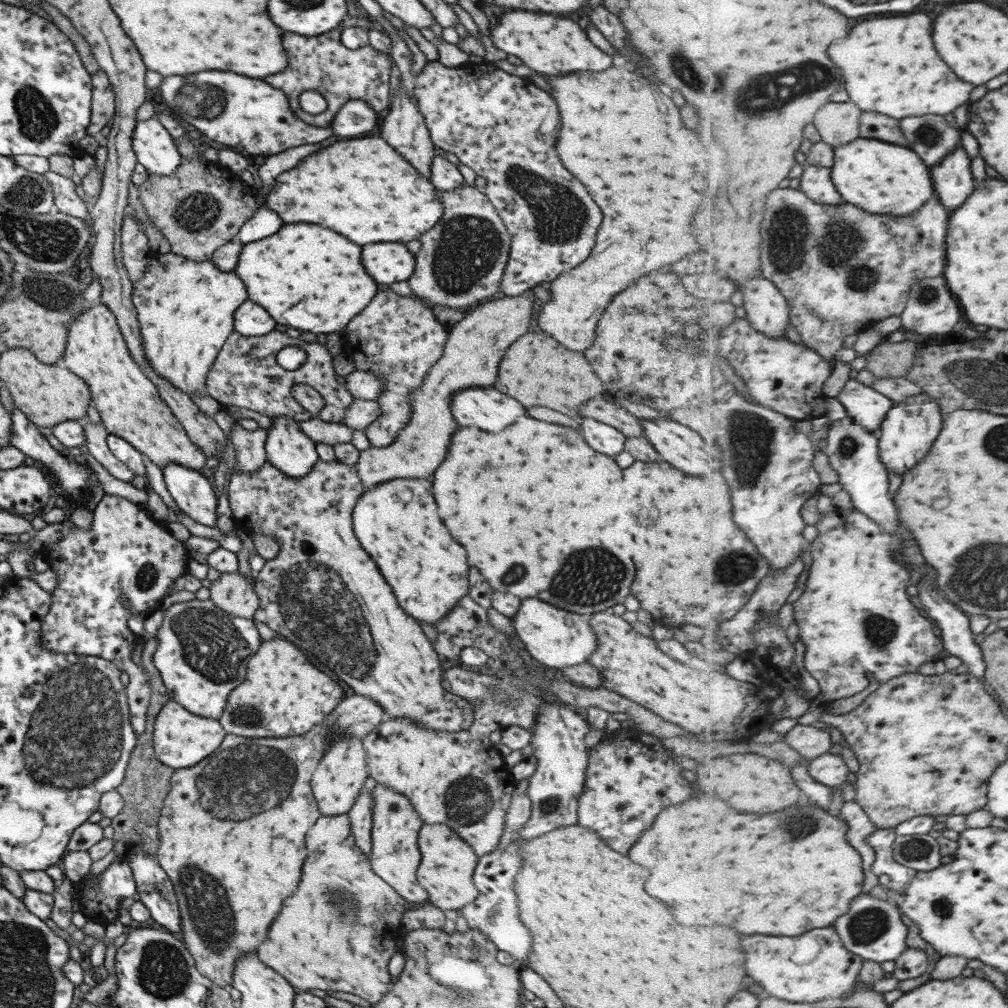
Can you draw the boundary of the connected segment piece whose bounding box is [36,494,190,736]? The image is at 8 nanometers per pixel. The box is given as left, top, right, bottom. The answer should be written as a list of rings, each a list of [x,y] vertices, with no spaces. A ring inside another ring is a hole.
[[[105,494],[92,511],[93,522],[88,530],[74,526],[58,543],[48,545],[36,553],[41,553],[50,565],[50,570],[58,573],[57,587],[51,593],[52,605],[41,622],[41,645],[52,653],[99,657],[103,661],[112,662],[121,672],[126,672],[130,680],[125,689],[129,719],[134,732],[140,736],[146,728],[151,683],[145,668],[138,667],[132,661],[131,654],[135,646],[143,643],[143,640],[130,631],[128,620],[134,615],[145,618],[161,608],[161,601],[173,590],[176,580],[187,574],[190,556],[183,542],[176,540],[165,525],[152,518],[147,509],[126,498]],[[122,595],[128,598],[129,608],[122,605]]]

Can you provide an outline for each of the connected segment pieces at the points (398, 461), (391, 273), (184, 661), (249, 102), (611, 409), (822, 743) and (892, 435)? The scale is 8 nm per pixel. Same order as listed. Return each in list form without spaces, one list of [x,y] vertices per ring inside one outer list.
[[[525,290],[518,296],[495,297],[482,302],[466,311],[465,317],[448,329],[449,339],[446,341],[442,358],[439,358],[430,372],[425,376],[422,386],[409,394],[411,400],[411,417],[408,424],[399,431],[395,441],[382,448],[372,446],[359,453],[358,462],[355,464],[358,476],[365,490],[373,489],[377,484],[394,479],[428,478],[442,462],[448,452],[450,438],[454,430],[458,430],[458,424],[454,422],[454,416],[450,412],[451,396],[457,391],[468,386],[492,386],[498,378],[498,364],[506,352],[506,348],[516,342],[522,334],[526,334],[534,320],[534,308],[536,308],[537,294],[532,290]]]
[[[394,242],[362,246],[362,264],[378,284],[407,281],[415,269],[415,254]]]
[[[193,599],[187,602],[174,603],[163,609],[163,621],[157,630],[158,648],[152,656],[154,667],[159,670],[161,679],[169,695],[191,713],[219,720],[225,709],[229,692],[241,685],[246,678],[246,667],[252,656],[262,646],[253,619],[245,619],[219,609],[212,599]]]
[[[206,70],[188,76],[167,76],[160,86],[160,96],[168,110],[224,146],[244,150],[246,154],[275,155],[302,144],[316,144],[332,136],[331,127],[306,124],[294,116],[282,90],[254,78],[222,70]]]
[[[598,395],[590,402],[584,402],[584,406],[580,406],[580,414],[617,428],[626,437],[643,436],[640,419],[625,408],[610,402],[606,396]]]
[[[797,724],[784,735],[783,741],[792,747],[798,758],[809,762],[828,753],[834,746],[830,731],[812,725]]]
[[[922,393],[897,403],[879,433],[882,460],[889,470],[904,474],[912,470],[914,466],[918,466],[928,456],[934,442],[940,438],[942,428],[944,428],[944,418],[941,403],[930,393]]]

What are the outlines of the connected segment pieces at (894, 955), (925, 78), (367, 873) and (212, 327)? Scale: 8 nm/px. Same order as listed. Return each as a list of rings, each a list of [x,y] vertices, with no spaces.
[[[861,894],[858,902],[854,902],[850,914],[838,920],[838,932],[845,941],[845,945],[856,954],[863,956],[866,961],[879,963],[895,961],[908,952],[908,935],[910,929],[902,916],[900,906],[890,904],[886,900]]]
[[[928,14],[898,18],[876,18],[862,22],[846,42],[838,42],[830,54],[844,70],[846,86],[862,110],[876,110],[894,118],[952,114],[964,106],[974,92],[974,84],[964,82],[940,56],[934,44],[934,24]]]
[[[347,814],[322,816],[306,836],[308,858],[302,866],[298,890],[286,898],[278,918],[268,930],[268,940],[258,948],[260,960],[281,974],[297,990],[309,993],[312,988],[354,994],[372,1005],[380,1002],[391,987],[388,962],[398,950],[402,915],[410,903],[372,869],[367,856],[355,844]]]
[[[160,253],[145,266],[143,277],[133,285],[131,299],[138,316],[145,358],[153,371],[184,394],[207,394],[207,374],[226,339],[235,331],[236,310],[248,300],[244,282],[234,272],[226,274],[225,270],[218,270],[211,260],[196,262],[176,253]]]

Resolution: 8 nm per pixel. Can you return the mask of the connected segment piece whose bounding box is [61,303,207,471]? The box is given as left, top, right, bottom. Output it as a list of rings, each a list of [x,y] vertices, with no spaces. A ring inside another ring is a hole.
[[[105,304],[76,316],[67,330],[66,348],[61,358],[70,372],[88,384],[92,404],[109,434],[126,439],[162,470],[172,463],[197,471],[204,468],[207,459],[204,451],[190,440],[154,383],[132,358],[116,316]]]

